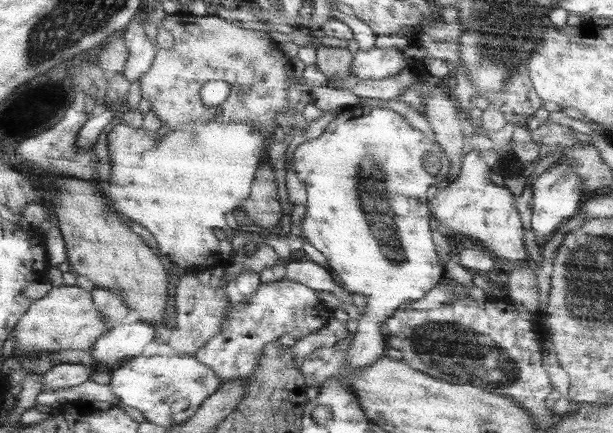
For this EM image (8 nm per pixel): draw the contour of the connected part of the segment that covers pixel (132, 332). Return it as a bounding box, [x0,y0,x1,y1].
[92,321,159,370]

